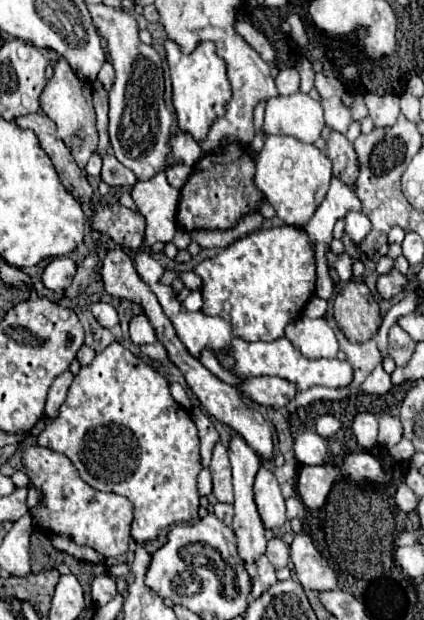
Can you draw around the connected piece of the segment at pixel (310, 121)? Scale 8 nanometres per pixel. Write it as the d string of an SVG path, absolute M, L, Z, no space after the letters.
M292 93L292 95L278 95L268 99L266 103L266 119L262 125L262 131L252 139L250 143L250 151L254 155L258 155L258 151L264 145L264 139L268 135L294 135L296 139L304 141L304 143L314 143L318 139L318 135L322 133L324 127L324 115L322 115L322 105L320 101L314 101L308 93Z

